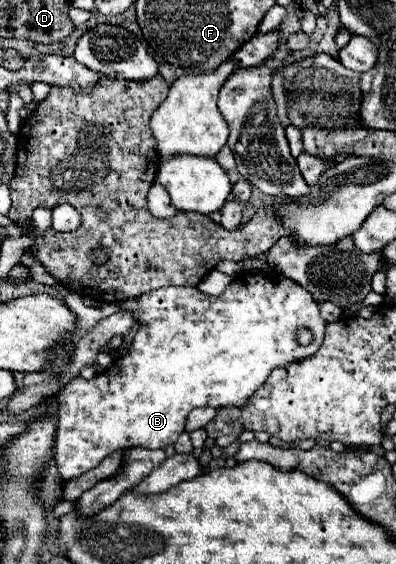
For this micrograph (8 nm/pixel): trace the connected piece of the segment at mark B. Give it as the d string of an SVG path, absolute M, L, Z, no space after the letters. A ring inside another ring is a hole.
M241 272L221 296L205 294L197 286L167 286L133 300L125 300L119 306L131 308L137 316L135 320L141 322L129 352L115 360L105 372L93 376L91 380L77 376L59 392L55 466L61 484L93 470L97 464L101 464L101 460L123 448L153 450L175 444L185 428L187 414L193 408L245 404L255 388L269 378L273 368L313 356L325 334L325 320L319 316L319 306L313 296L297 282L277 274L267 278L267 274L255 272L253 278L251 272ZM297 328L315 330L315 338L309 346L299 346L295 342Z

